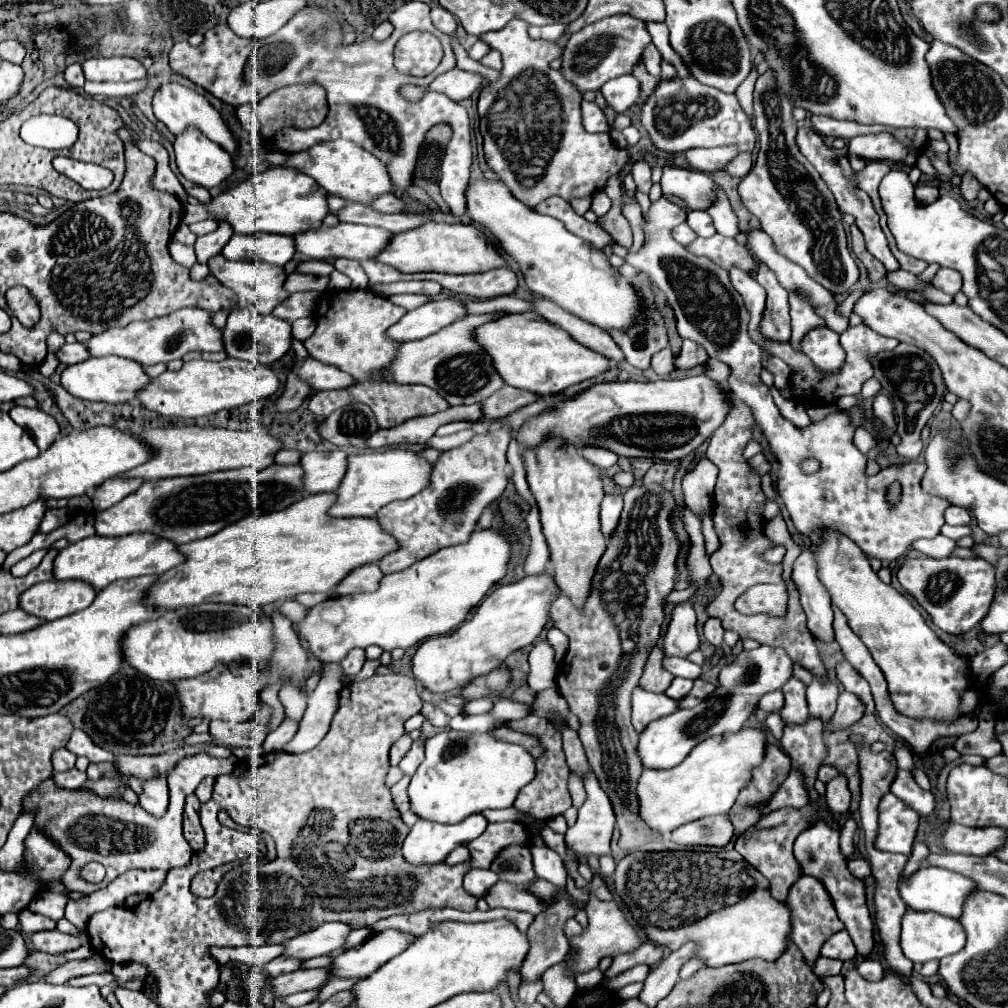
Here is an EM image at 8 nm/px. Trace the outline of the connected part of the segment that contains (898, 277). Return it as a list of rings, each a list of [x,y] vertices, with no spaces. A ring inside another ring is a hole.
[[[894,270],[894,272],[888,272],[888,282],[894,284],[896,288],[906,288],[906,290],[918,290],[918,288],[924,288],[926,284],[918,282],[918,278],[906,270]]]

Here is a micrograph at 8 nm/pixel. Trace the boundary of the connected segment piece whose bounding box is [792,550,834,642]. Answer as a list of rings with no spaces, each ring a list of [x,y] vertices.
[[[806,552],[806,560],[798,558],[794,562],[792,578],[796,586],[800,588],[800,602],[802,608],[808,616],[808,628],[812,634],[822,640],[822,642],[832,642],[834,640],[834,630],[832,630],[832,604],[830,596],[824,588],[824,584],[816,576],[816,562],[812,552]]]

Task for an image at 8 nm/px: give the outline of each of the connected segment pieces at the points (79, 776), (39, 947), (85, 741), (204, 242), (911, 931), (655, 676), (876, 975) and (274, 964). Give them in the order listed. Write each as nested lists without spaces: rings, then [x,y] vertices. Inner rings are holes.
[[[72,768],[72,770],[68,770],[68,772],[54,774],[52,778],[54,778],[54,782],[56,782],[58,786],[62,786],[62,788],[80,788],[80,786],[86,782],[88,776],[86,776],[86,772],[80,772],[80,770]]]
[[[58,930],[36,932],[30,936],[30,942],[36,952],[46,952],[46,954],[62,954],[62,952],[88,944],[84,932],[80,936],[70,936],[70,934],[62,934]]]
[[[74,730],[72,738],[66,746],[70,752],[74,752],[76,756],[86,756],[90,762],[106,762],[106,760],[114,760],[112,752],[96,746],[92,742],[92,738],[84,732],[84,730]]]
[[[218,220],[218,230],[216,232],[210,232],[206,236],[200,236],[194,244],[196,248],[196,256],[202,264],[206,264],[206,260],[210,260],[212,256],[220,254],[220,250],[226,246],[226,242],[230,240],[230,236],[234,234],[232,226],[224,220]]]
[[[906,910],[904,920],[902,920],[902,936],[900,936],[900,946],[902,952],[908,960],[912,962],[928,962],[928,960],[942,960],[944,956],[956,954],[966,942],[966,932],[962,924],[954,918],[936,914],[936,912],[916,912],[916,910]]]
[[[658,646],[650,652],[646,668],[644,668],[644,676],[640,680],[640,688],[654,692],[654,694],[662,694],[670,686],[674,676],[662,668],[662,656],[664,652]]]
[[[872,958],[862,960],[862,962],[856,966],[856,970],[858,970],[866,980],[870,980],[870,982],[876,982],[876,980],[882,980],[882,978],[884,978],[884,966],[882,966],[880,962],[872,960]]]
[[[280,956],[280,958],[276,958],[276,960],[272,960],[272,962],[268,962],[268,964],[266,964],[264,974],[274,978],[274,976],[280,976],[280,974],[286,974],[286,972],[298,970],[298,968],[302,968],[302,960],[296,960],[296,958],[284,958],[284,956]]]

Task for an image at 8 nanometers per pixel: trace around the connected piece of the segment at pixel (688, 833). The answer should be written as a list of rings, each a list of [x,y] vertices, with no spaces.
[[[724,814],[694,820],[690,824],[676,828],[670,834],[670,840],[682,846],[696,846],[696,844],[726,846],[730,838],[732,838],[732,822]]]

